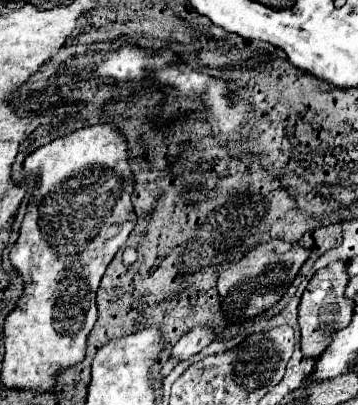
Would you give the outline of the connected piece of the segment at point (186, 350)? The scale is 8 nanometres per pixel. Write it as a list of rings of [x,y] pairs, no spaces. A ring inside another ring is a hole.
[[[193,327],[189,333],[185,333],[183,339],[179,339],[171,351],[171,357],[183,361],[193,357],[195,353],[199,353],[203,347],[207,347],[211,341],[215,339],[215,331],[213,327]]]

